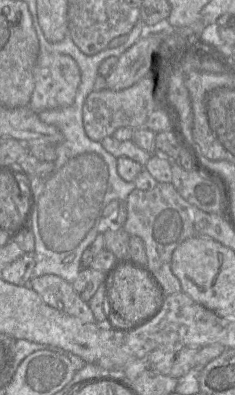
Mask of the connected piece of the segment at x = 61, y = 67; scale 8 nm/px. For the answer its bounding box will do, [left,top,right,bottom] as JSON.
[30,52,81,113]

